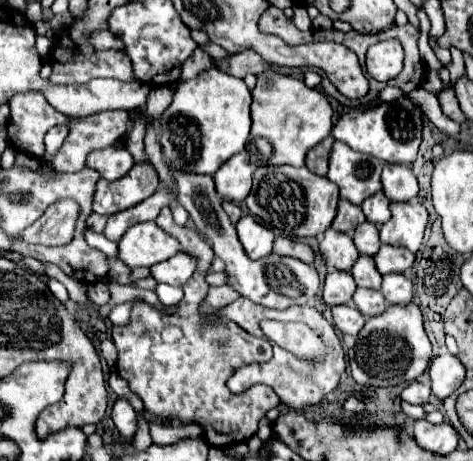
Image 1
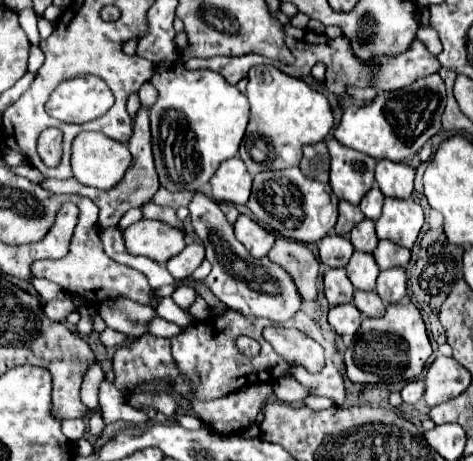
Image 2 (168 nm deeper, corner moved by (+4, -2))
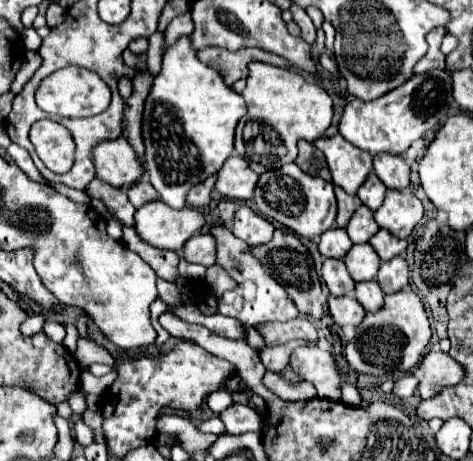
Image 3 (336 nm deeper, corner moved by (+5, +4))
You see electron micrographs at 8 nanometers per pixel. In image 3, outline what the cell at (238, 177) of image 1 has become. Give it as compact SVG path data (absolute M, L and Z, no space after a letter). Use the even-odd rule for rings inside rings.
M231 156L227 158L225 166L217 172L217 192L233 198L233 200L251 200L253 198L253 190L257 186L259 176L249 168L249 164L239 158L239 156Z

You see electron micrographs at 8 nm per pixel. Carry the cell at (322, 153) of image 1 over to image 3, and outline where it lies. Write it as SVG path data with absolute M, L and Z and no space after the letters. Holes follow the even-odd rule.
M301 140L301 142L297 144L297 148L299 148L299 156L297 156L295 164L297 164L303 172L313 174L313 176L319 176L319 178L323 178L323 180L331 180L331 174L329 174L325 156L323 156L311 142Z

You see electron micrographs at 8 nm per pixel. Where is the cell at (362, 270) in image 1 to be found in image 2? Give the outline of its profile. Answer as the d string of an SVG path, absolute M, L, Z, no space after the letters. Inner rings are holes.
M354 252L346 266L346 272L356 290L374 290L376 278L380 274L372 254L366 254L366 252Z

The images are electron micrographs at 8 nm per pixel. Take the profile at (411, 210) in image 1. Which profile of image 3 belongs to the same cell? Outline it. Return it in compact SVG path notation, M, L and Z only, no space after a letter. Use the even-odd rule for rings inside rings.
M387 190L383 206L375 212L375 222L397 238L407 238L421 218L423 204L411 190Z

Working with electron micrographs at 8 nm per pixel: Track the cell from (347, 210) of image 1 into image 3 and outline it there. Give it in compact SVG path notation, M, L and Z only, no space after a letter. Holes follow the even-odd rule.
M335 186L335 196L337 196L337 202L339 202L339 214L337 214L337 226L339 228L345 228L349 218L353 216L353 212L361 206L361 200L357 196L351 196L351 194L345 194L345 190L341 190L339 186Z

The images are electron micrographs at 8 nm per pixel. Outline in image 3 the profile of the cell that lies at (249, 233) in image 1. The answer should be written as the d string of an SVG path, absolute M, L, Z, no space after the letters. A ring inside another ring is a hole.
M245 204L235 214L233 234L243 242L247 242L249 246L259 246L269 242L273 238L273 230L275 226L269 220L265 220Z

